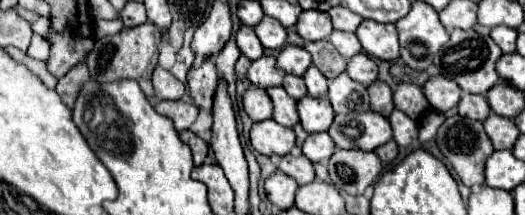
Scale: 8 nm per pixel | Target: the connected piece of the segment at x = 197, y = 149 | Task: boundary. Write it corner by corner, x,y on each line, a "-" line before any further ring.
190,130
180,132
180,138
182,138
182,142
186,142
190,146
192,156
194,156
194,164
200,166
204,162
206,154
208,154
208,144
200,136
196,136
194,132
190,132

